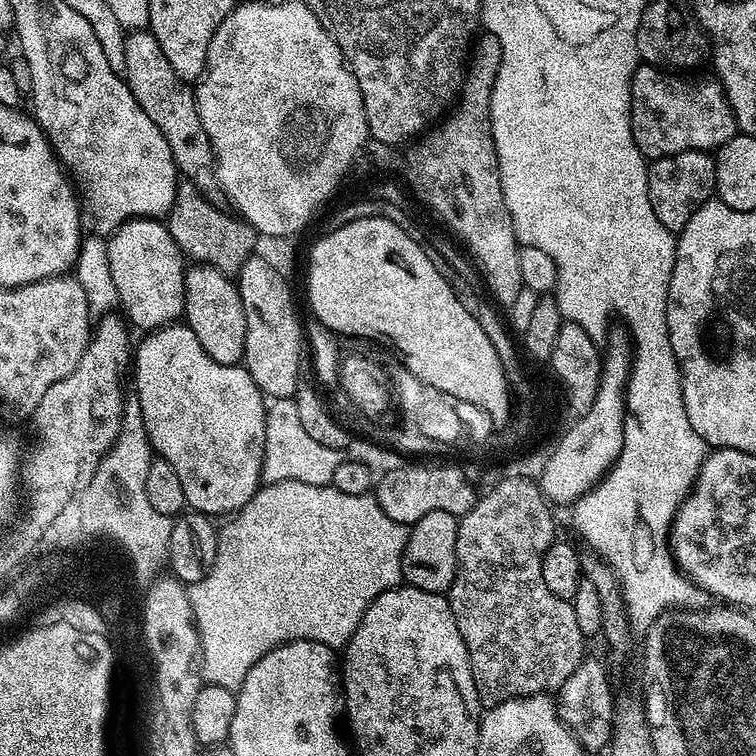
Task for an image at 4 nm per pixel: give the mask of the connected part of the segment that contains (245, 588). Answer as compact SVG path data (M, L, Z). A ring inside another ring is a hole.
M293 480L264 484L228 522L216 537L214 566L206 578L188 588L200 635L204 684L240 689L258 658L291 640L322 642L333 650L343 650L370 602L401 583L400 555L408 541L409 525L386 518L375 495L342 494L342 490L326 484Z

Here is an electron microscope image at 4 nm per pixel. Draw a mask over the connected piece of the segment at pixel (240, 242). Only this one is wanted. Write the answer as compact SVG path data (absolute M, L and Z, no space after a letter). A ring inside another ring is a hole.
M181 179L177 183L166 223L174 242L189 261L205 264L235 277L249 256L257 251L258 234L239 215L231 211L223 212L220 206L219 203L209 200L191 180Z

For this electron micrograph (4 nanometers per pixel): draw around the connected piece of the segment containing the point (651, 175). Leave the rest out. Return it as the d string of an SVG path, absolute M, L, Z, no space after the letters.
M683 152L651 161L648 170L650 206L658 222L662 222L662 226L674 234L679 234L696 211L706 201L713 199L715 190L716 161L708 152Z

